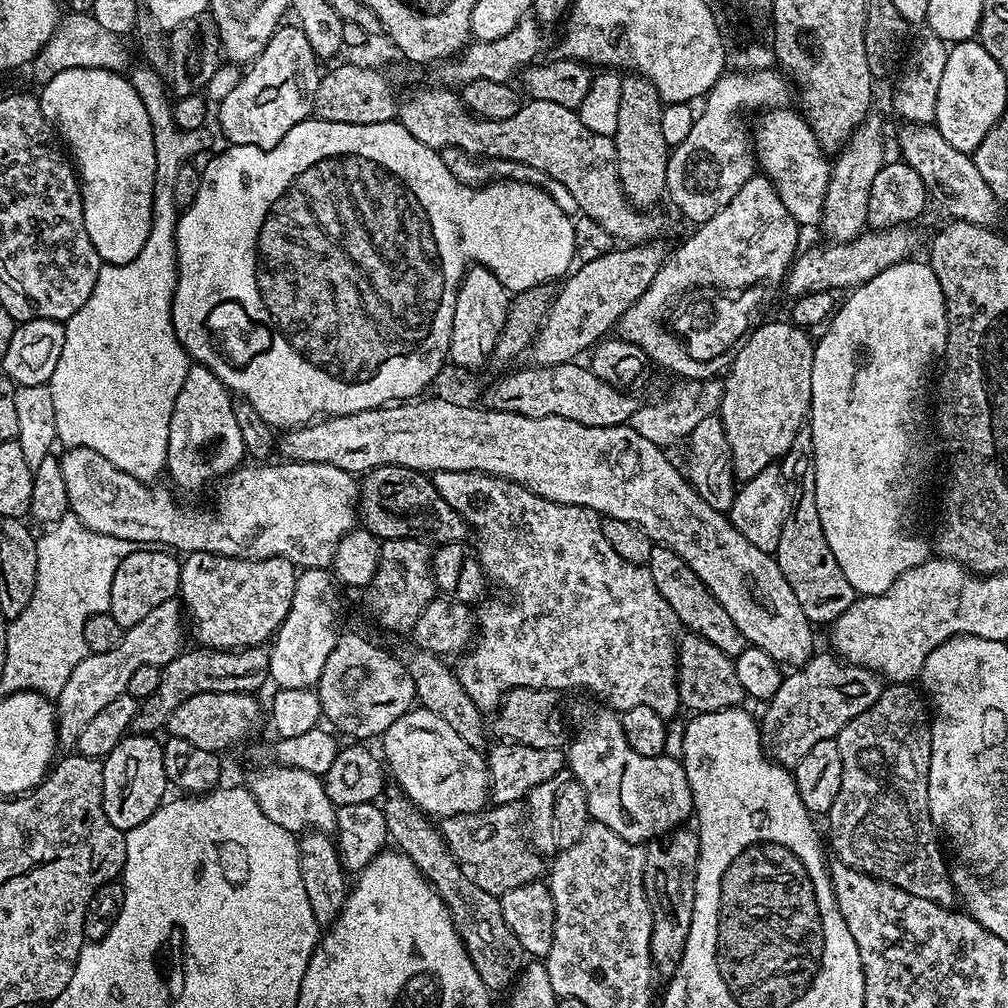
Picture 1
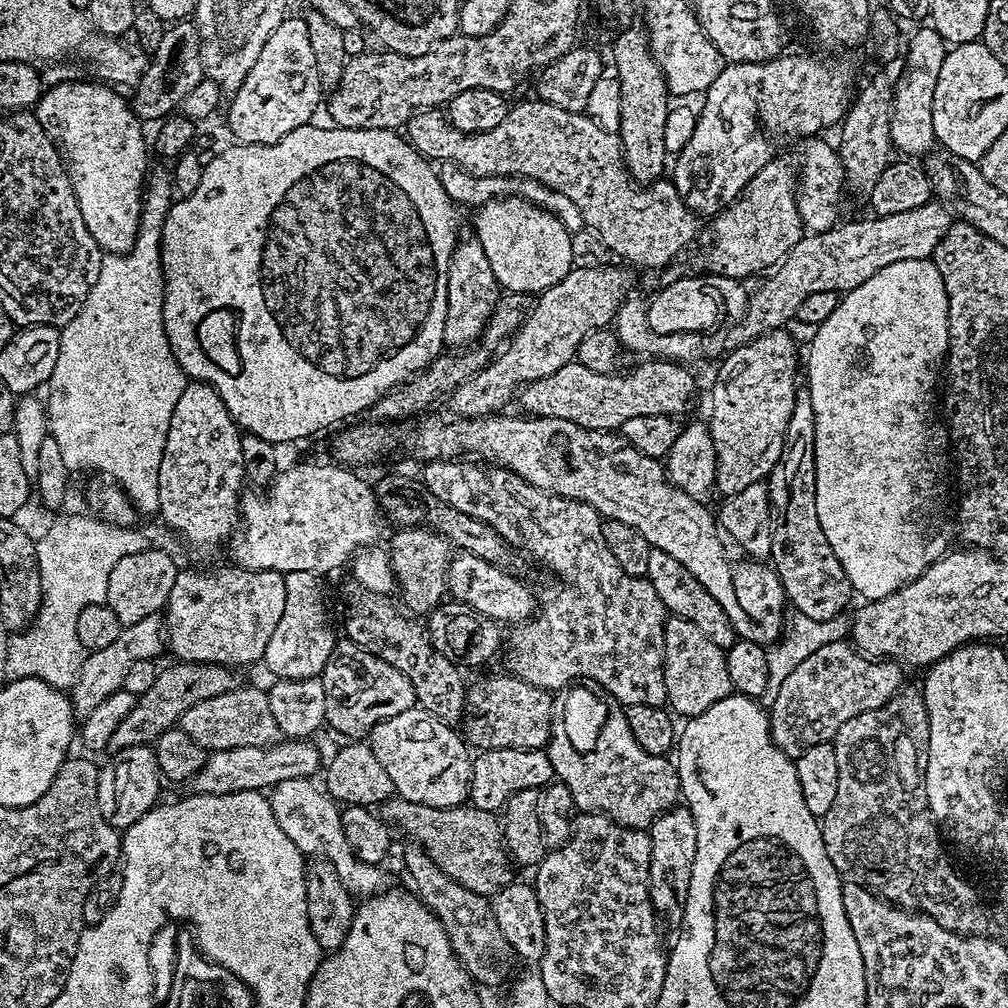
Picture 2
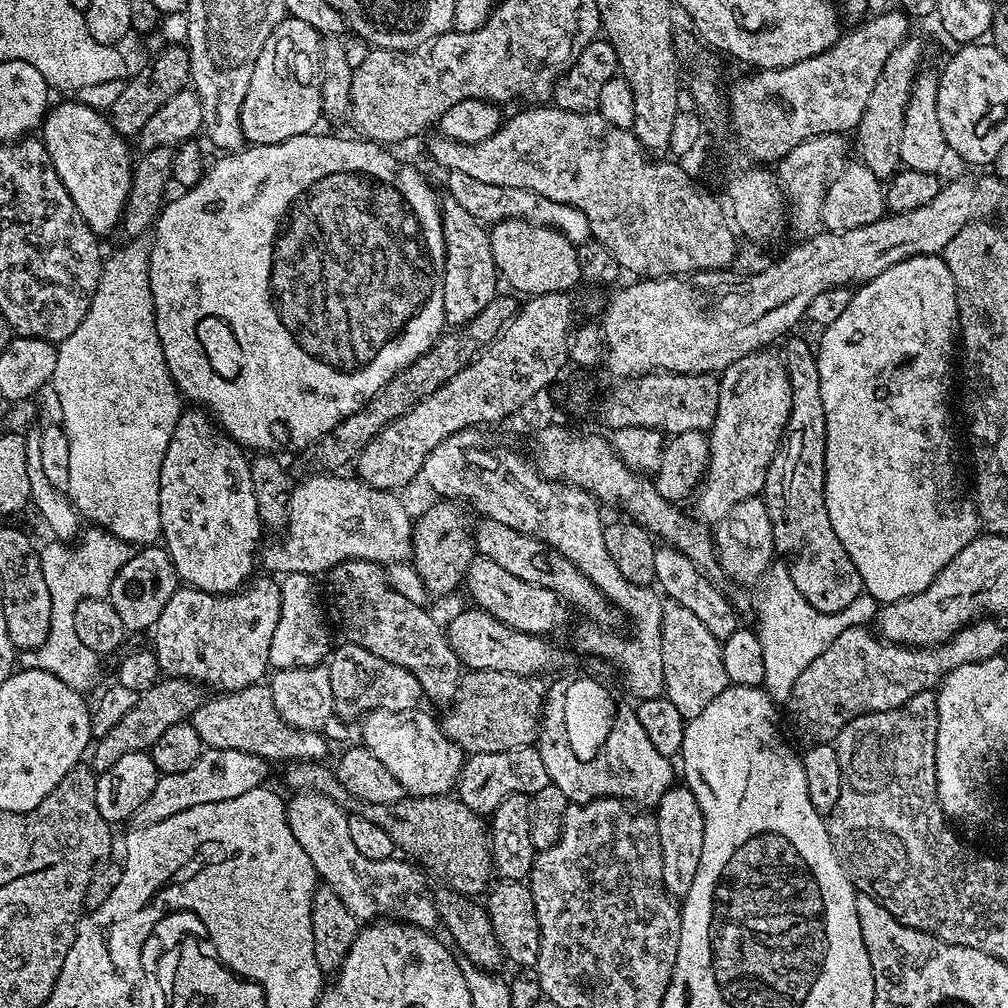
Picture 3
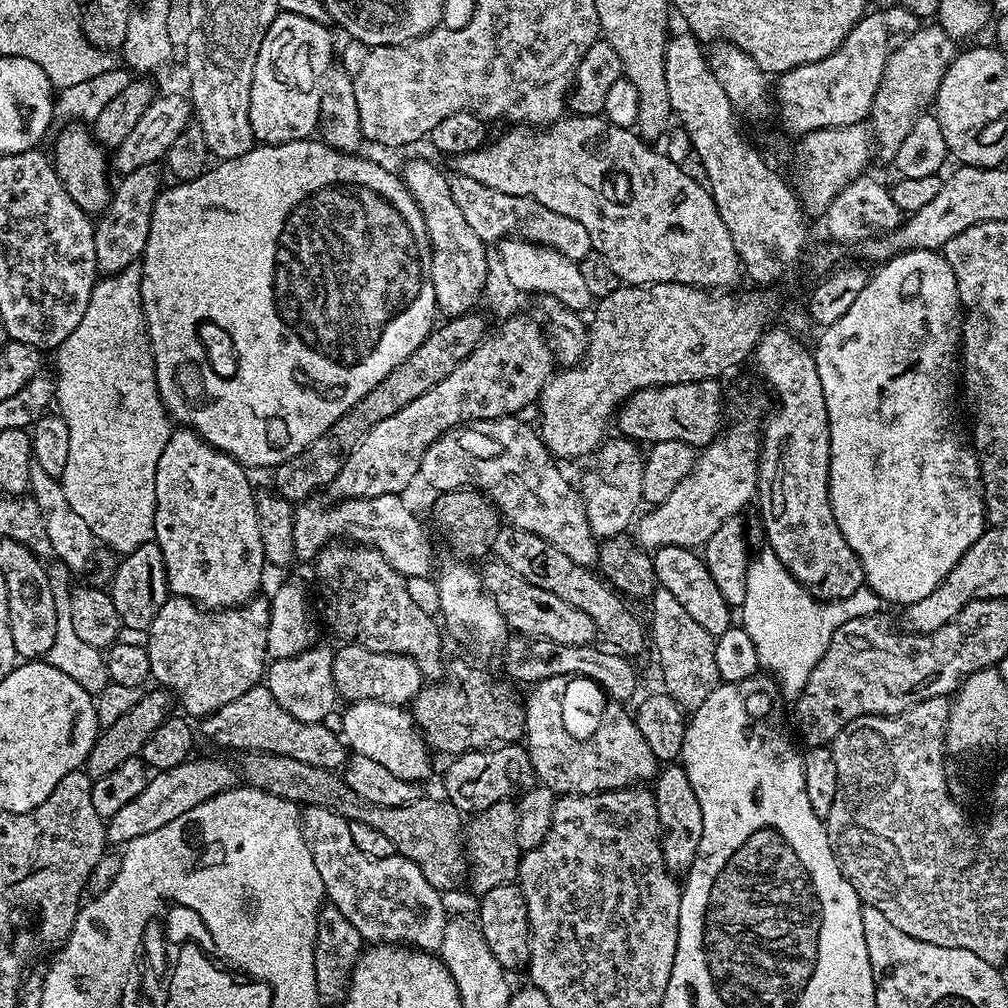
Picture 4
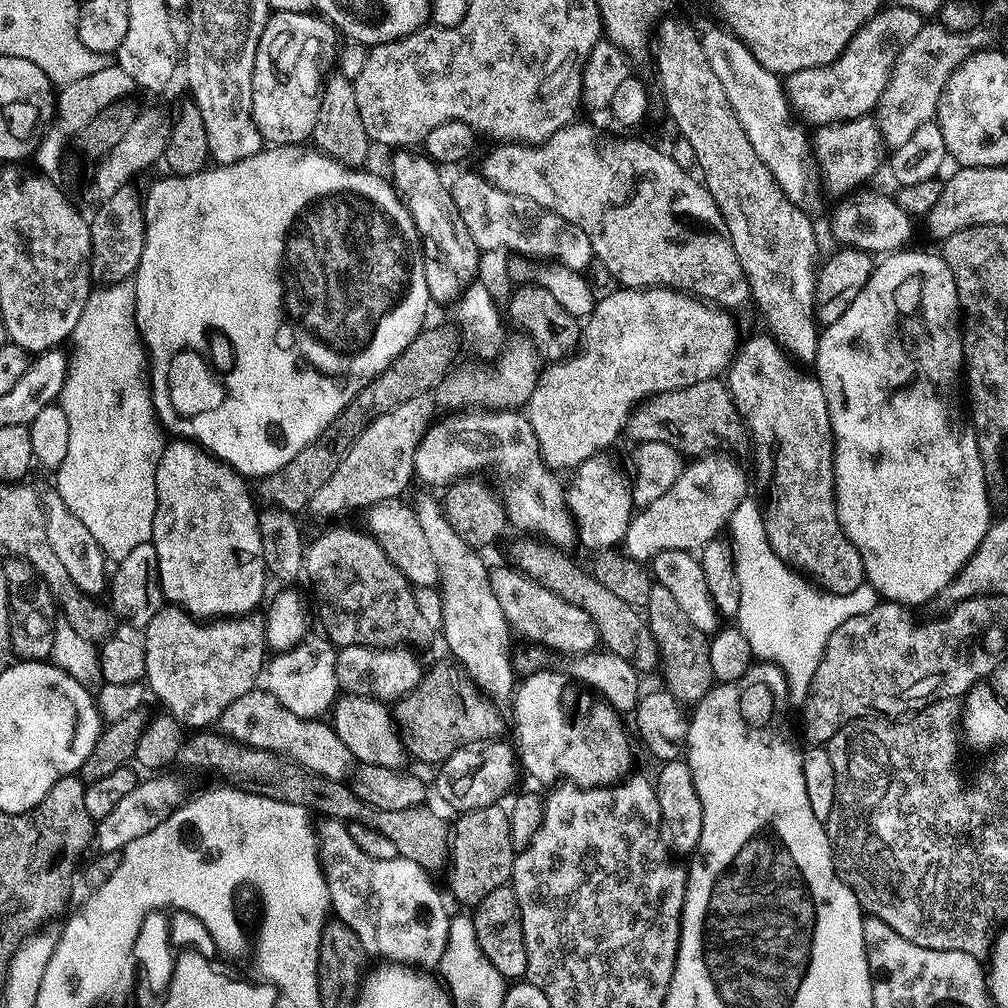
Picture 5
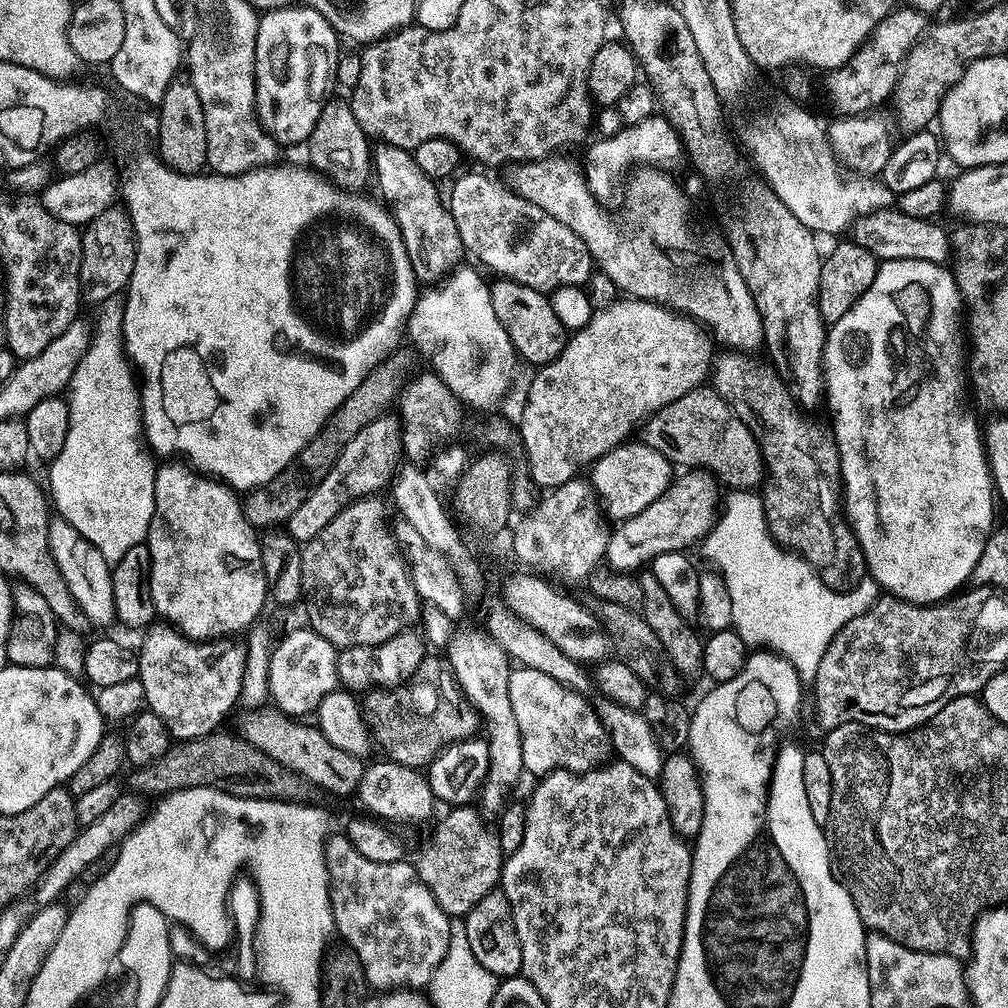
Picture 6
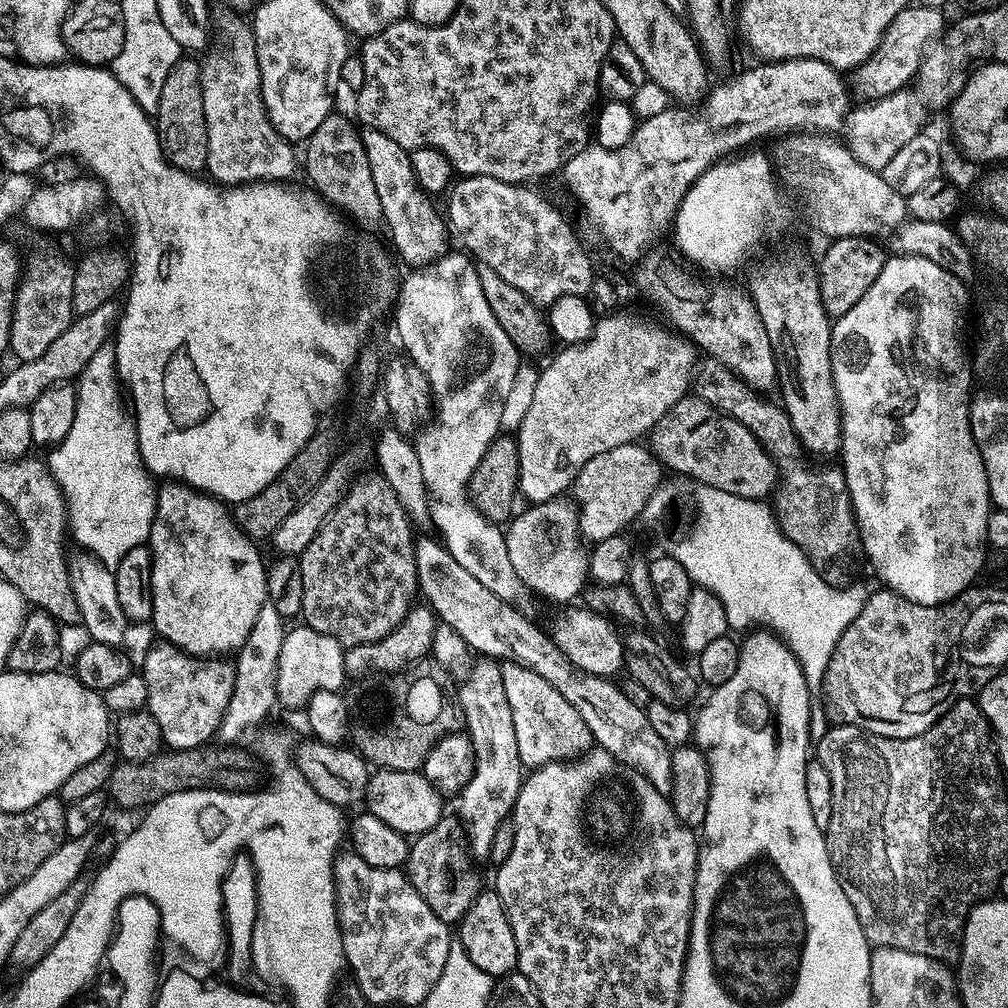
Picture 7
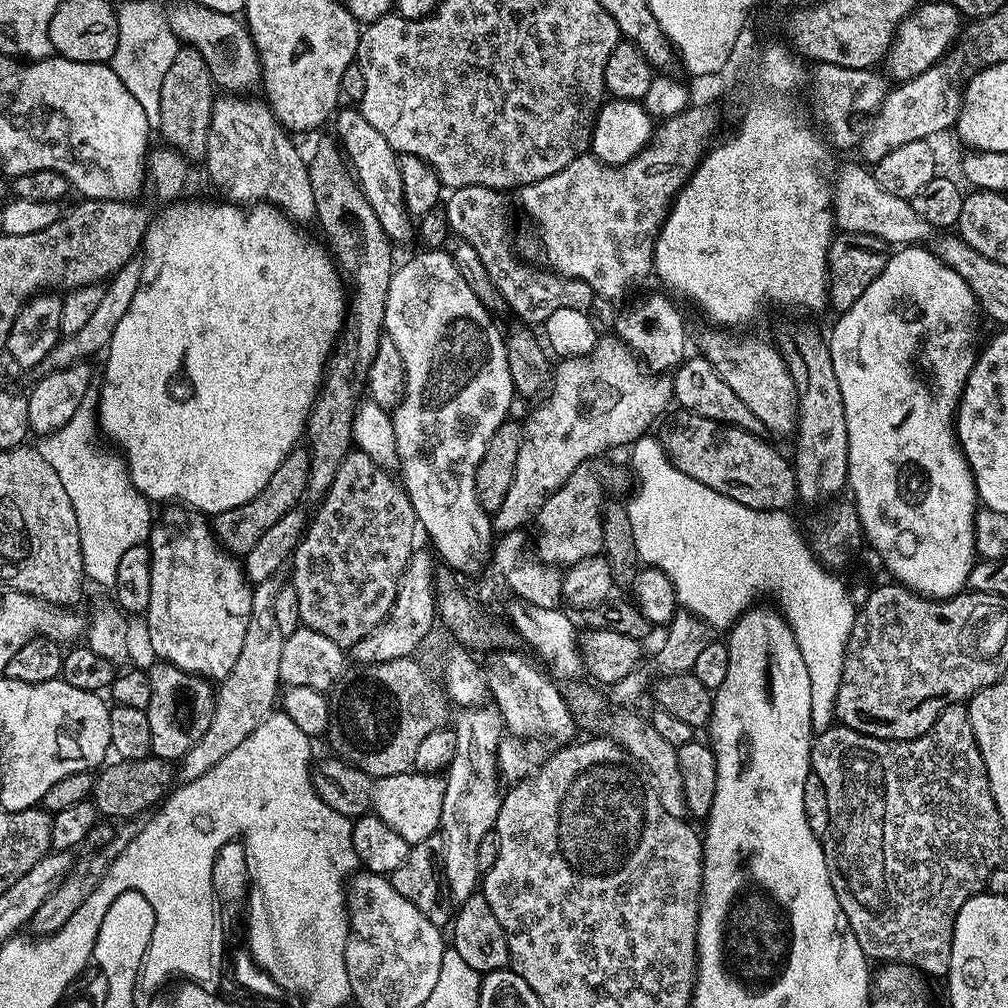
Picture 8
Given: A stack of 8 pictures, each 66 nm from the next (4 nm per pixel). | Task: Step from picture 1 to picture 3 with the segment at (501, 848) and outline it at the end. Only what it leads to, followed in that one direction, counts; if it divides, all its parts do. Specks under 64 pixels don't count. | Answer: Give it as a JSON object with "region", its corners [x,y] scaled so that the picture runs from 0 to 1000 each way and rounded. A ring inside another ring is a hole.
{"region":[[[451,789],[405,790],[390,798],[357,798],[355,809],[387,827],[394,842],[406,854],[425,860],[448,884],[471,890],[472,885],[479,886],[485,880],[484,872],[490,869],[485,822],[481,814],[480,817],[476,814],[477,807],[466,804]]]}

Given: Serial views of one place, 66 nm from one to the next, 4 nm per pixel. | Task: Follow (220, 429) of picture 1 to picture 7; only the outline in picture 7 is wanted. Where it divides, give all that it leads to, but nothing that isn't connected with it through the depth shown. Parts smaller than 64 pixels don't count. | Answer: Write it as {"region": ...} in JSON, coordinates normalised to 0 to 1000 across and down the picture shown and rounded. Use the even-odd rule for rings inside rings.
{"region":[[[163,478],[158,481],[155,489],[155,509],[151,525],[147,531],[146,539],[151,546],[151,614],[150,622],[155,622],[155,627],[160,636],[172,639],[175,643],[187,648],[188,651],[199,653],[214,653],[219,649],[233,648],[244,637],[248,625],[252,621],[252,613],[256,613],[256,605],[267,594],[266,592],[266,568],[264,558],[258,553],[258,548],[253,539],[242,531],[242,527],[234,521],[231,509],[223,497],[215,496],[214,493],[206,491],[204,488],[195,488],[192,484],[188,484],[182,478]]]}

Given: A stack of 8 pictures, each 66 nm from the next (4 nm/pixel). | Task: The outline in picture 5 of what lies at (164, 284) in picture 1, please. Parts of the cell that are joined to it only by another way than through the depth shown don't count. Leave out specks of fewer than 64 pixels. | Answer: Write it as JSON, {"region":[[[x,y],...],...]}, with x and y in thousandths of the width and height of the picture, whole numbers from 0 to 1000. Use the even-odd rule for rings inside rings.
{"region":[[[124,280],[122,282],[110,282],[98,285],[88,293],[85,304],[81,308],[81,315],[77,315],[77,323],[72,329],[75,337],[75,347],[71,347],[67,359],[67,374],[60,388],[59,401],[65,407],[65,419],[69,419],[69,442],[65,454],[62,454],[60,463],[55,465],[54,484],[60,488],[62,497],[71,508],[73,514],[77,514],[82,522],[85,522],[90,533],[97,538],[97,542],[103,548],[108,557],[117,558],[133,546],[133,542],[141,542],[148,539],[151,534],[153,522],[153,506],[155,505],[155,459],[159,456],[159,448],[164,441],[160,424],[155,416],[155,409],[151,406],[151,386],[148,374],[145,372],[145,351],[141,346],[141,338],[135,328],[135,282]]]}

